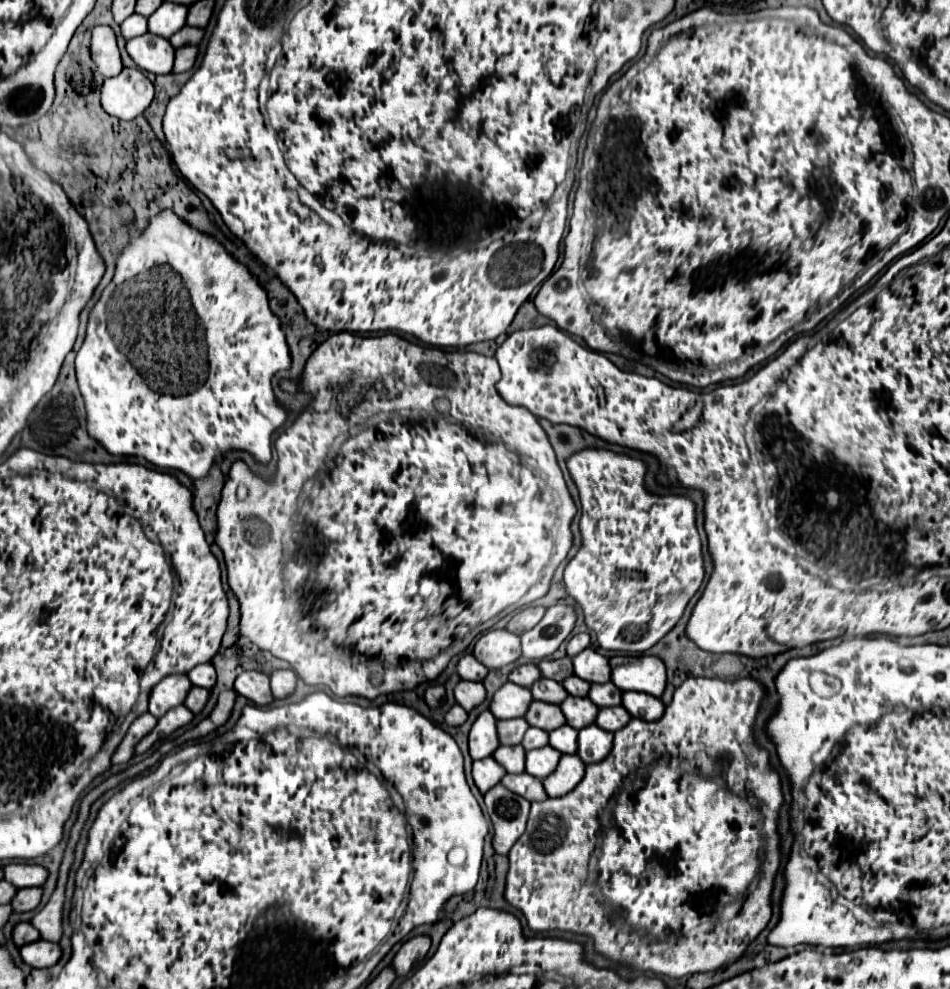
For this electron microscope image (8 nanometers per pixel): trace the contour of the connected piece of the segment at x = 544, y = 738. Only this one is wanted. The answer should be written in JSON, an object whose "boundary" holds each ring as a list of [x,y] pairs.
{"boundary":[[[528,728],[522,740],[524,750],[534,750],[534,748],[542,748],[548,744],[548,734],[540,728]]]}

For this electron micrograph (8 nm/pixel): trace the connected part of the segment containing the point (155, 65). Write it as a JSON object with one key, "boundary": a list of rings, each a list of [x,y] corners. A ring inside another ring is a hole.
{"boundary":[[[142,34],[126,42],[130,58],[138,64],[140,70],[152,74],[170,74],[174,64],[174,48],[166,38],[154,34]]]}

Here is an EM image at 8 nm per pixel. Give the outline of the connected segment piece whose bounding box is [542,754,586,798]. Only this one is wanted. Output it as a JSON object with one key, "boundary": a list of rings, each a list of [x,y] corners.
{"boundary":[[[564,754],[556,766],[556,770],[542,780],[544,790],[548,796],[556,798],[556,796],[564,796],[568,794],[584,776],[584,764],[582,760],[578,760],[576,754]]]}

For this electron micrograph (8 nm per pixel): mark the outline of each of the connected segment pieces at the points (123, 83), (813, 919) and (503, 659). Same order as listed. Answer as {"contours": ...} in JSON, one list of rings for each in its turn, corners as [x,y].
{"contours":[[[[124,68],[118,76],[104,80],[100,102],[106,114],[120,120],[134,120],[154,98],[152,82],[138,68]]],[[[794,843],[793,849],[797,852],[790,854],[790,860],[786,864],[786,890],[782,898],[782,918],[776,924],[776,928],[770,932],[768,942],[774,946],[796,946],[796,944],[814,944],[814,946],[830,946],[830,948],[854,948],[860,944],[878,944],[892,940],[892,930],[884,924],[868,926],[856,920],[856,916],[842,904],[836,904],[830,890],[820,884],[818,874],[820,868],[816,864],[816,874],[812,874],[808,868],[812,866],[812,856],[800,854],[798,848],[801,843]]],[[[496,628],[484,632],[474,644],[474,658],[486,668],[502,668],[510,662],[516,662],[520,652],[520,638],[506,628]]]]}

